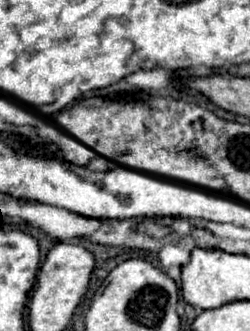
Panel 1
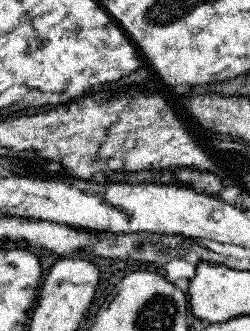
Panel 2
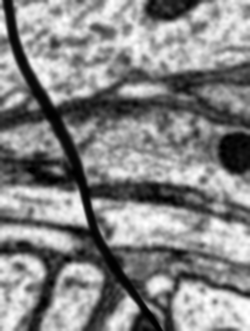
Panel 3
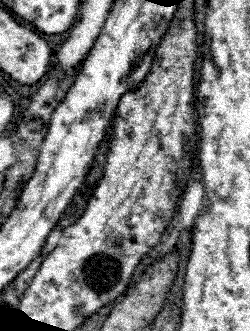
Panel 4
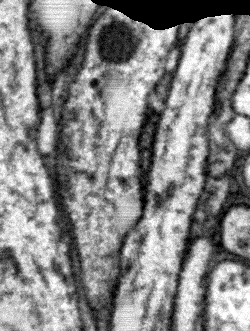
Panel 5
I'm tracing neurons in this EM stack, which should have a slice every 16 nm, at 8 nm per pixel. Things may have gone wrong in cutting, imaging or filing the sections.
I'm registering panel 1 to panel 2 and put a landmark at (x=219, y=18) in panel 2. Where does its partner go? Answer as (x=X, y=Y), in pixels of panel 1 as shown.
(x=229, y=8)

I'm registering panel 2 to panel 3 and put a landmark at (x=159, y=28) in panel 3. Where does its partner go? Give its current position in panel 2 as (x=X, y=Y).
(x=155, y=36)

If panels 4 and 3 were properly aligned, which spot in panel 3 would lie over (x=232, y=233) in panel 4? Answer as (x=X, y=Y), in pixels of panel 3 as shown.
(x=159, y=41)

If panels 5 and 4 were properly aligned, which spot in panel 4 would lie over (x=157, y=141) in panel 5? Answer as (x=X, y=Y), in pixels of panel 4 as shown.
(x=86, y=168)

